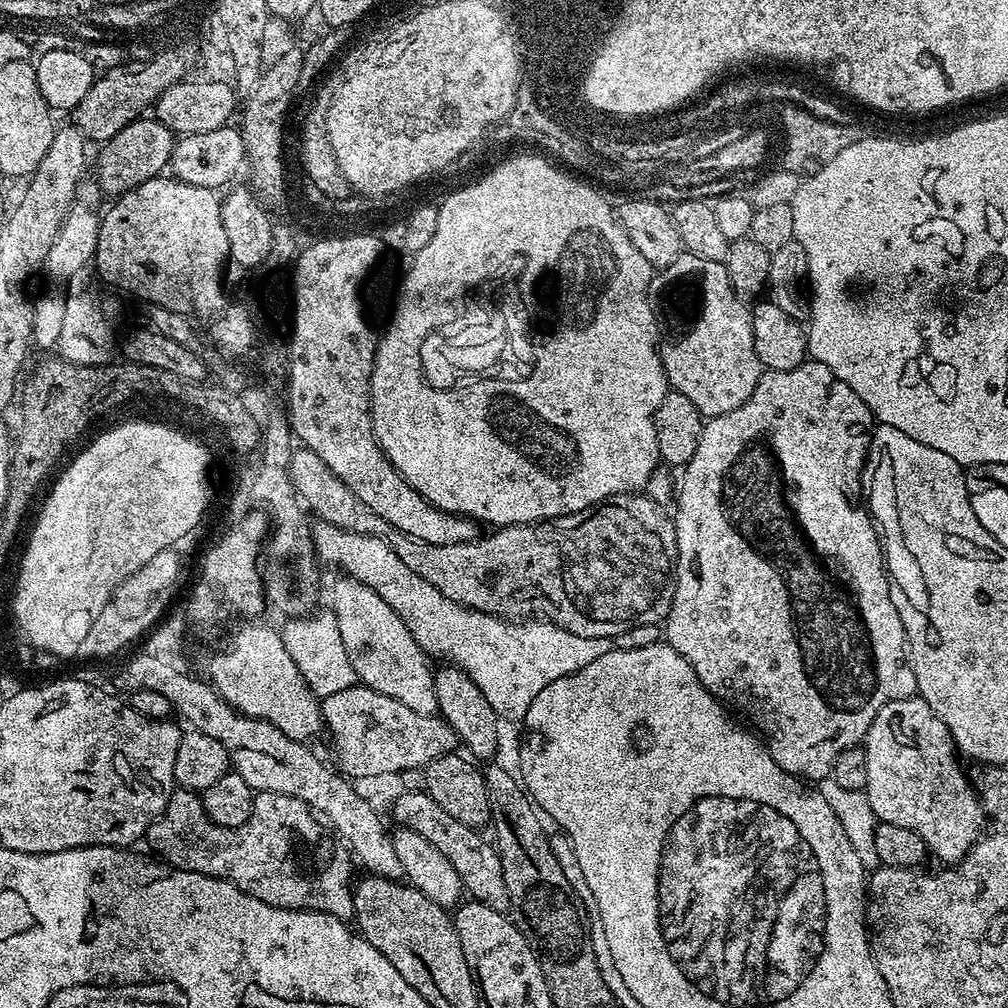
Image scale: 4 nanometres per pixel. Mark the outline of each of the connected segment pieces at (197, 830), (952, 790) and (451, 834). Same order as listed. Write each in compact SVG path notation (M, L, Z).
M177 787L170 802L166 802L162 815L149 826L146 841L157 852L153 853L173 868L206 874L219 880L230 880L238 886L238 890L270 906L313 908L315 912L334 914L338 919L347 921L352 916L354 860L347 847L340 846L340 849L336 849L332 845L332 840L324 833L323 827L325 825L318 819L317 813L306 802L290 794L277 792L255 793L252 797L252 813L242 826L218 826L206 814L204 801L197 793L191 792L189 788Z
M919 694L882 706L866 737L866 793L877 821L914 830L914 834L926 842L929 853L946 866L957 864L985 831L984 807L980 805L973 781L964 773L959 759L946 722L942 722L940 715Z
M425 791L409 792L394 800L390 805L390 812L402 828L413 828L422 838L426 838L446 858L450 858L450 866L458 870L458 878L462 878L465 893L471 899L490 906L490 910L507 913L512 907L510 894L506 894L506 878L502 870L500 854L491 843L488 844L480 837L481 833L475 828L458 822L458 818L450 818L434 798L430 798Z

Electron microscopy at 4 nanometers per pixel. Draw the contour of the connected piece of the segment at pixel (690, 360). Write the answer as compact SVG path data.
M681 251L674 263L663 269L662 276L668 280L684 280L680 284L680 293L668 300L668 332L666 328L658 344L660 361L671 391L686 394L686 398L698 406L700 415L705 418L726 414L742 406L742 402L754 394L754 386L758 386L762 375L762 365L754 350L749 305L740 300L734 286L730 286L728 272L721 261L698 258Z

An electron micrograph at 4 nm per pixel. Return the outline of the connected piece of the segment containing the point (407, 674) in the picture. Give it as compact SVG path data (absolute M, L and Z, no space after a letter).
M354 577L338 578L330 610L338 622L340 637L359 681L422 715L436 714L439 708L435 671L427 653L418 646L398 614L370 586Z

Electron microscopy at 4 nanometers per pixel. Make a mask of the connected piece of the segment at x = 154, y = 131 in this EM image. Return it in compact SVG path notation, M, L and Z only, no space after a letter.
M141 118L127 124L114 138L103 145L100 152L100 165L95 175L104 194L119 194L129 192L142 182L153 180L169 167L172 159L174 134L162 121L155 118Z

